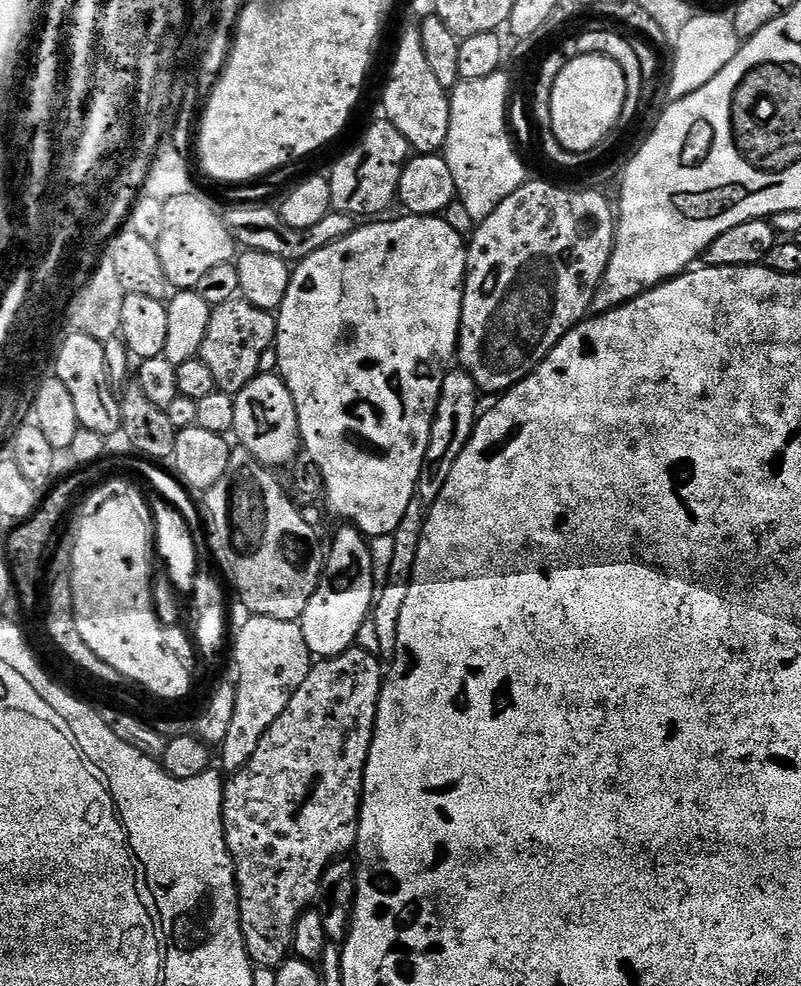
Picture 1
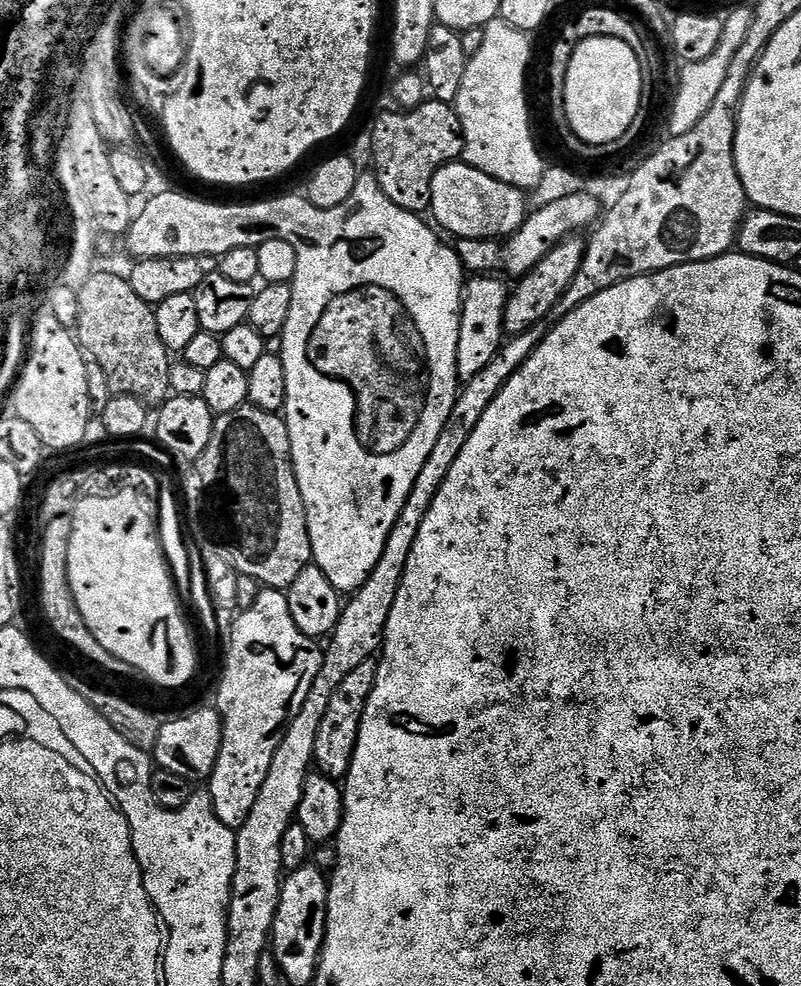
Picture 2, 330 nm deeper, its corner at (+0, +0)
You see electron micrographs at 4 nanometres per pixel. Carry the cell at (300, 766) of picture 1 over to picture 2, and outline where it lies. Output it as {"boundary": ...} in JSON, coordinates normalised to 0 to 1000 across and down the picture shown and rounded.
{"boundary":[[[468,668],[452,671],[422,700],[412,708],[412,716],[407,716],[407,728],[402,730],[402,740],[397,742],[395,754],[393,778],[403,786],[416,789],[433,788],[434,779],[439,776],[439,766],[444,760],[444,754],[449,747],[449,733],[454,727],[454,716],[458,714],[462,704],[467,700],[472,689],[472,673]]]}

